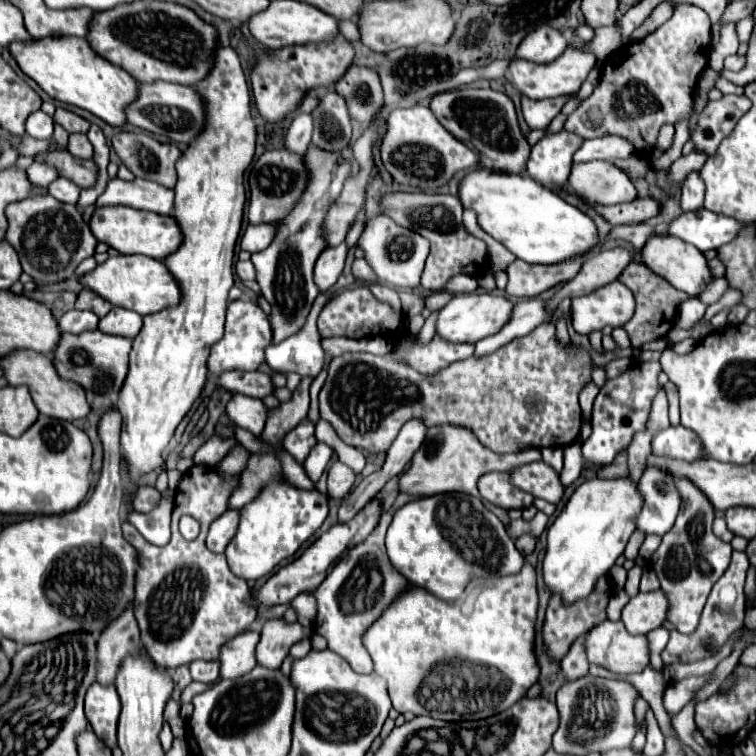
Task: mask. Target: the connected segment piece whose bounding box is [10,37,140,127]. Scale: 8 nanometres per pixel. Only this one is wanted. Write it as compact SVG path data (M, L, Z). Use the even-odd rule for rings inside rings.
M40 39L34 43L14 43L10 53L18 61L20 69L34 79L52 99L70 103L90 111L112 127L122 127L128 123L126 109L140 95L140 83L128 75L122 67L108 63L104 57L92 51L86 39Z

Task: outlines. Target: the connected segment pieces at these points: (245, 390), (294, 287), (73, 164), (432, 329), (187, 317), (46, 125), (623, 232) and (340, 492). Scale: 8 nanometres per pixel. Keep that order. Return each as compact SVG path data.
M228 371L224 375L218 375L218 385L232 393L242 393L258 399L270 395L274 389L270 375L260 371Z
M316 145L308 147L302 157L302 163L308 175L306 191L294 203L292 211L278 221L272 243L264 251L252 255L252 263L256 267L256 281L260 285L262 295L272 305L270 323L274 343L280 343L282 339L300 331L300 327L306 323L314 299L320 293L314 283L314 263L328 245L324 219L332 203L336 203L336 199L340 197L346 179L352 175L352 161L348 161L342 153L324 151Z
M60 151L42 157L42 161L54 163L60 169L62 177L72 179L80 187L94 187L98 181L98 165L94 163L94 159L74 159L68 151Z
M434 311L431 315L425 320L423 327L419 332L419 341L422 344L428 343L436 333L436 319L439 311Z
M218 47L216 51L216 67L210 71L210 75L196 83L196 91L206 101L206 113L208 113L208 127L188 145L188 149L182 153L182 157L176 163L178 171L178 183L174 187L176 191L176 203L172 217L178 221L184 241L182 247L164 259L170 273L178 279L180 287L184 287L184 295L178 307L168 307L160 313L146 315L142 331L134 337L134 347L130 353L130 371L128 377L120 389L118 395L118 409L122 413L122 457L130 475L130 481L134 483L134 491L124 499L130 501L136 495L138 481L164 465L162 451L168 447L178 423L184 419L184 415L190 411L194 401L200 397L202 387L206 385L208 367L206 359L210 353L210 347L222 337L224 333L224 317L228 307L228 291L234 285L234 249L242 227L242 215L244 215L244 171L250 165L254 157L254 143L256 143L256 127L250 113L250 89L246 83L244 69L240 65L240 59L232 47Z
M36 111L36 113L28 115L28 119L26 119L26 133L28 133L30 137L50 139L50 137L52 137L52 129L54 129L52 117L48 117L48 115L42 113L42 111Z
M638 223L638 225L620 225L620 227L612 227L610 231L612 237L620 237L624 241L630 241L634 245L634 261L642 263L642 247L644 243L650 239L650 235L654 235L654 227L648 223Z
M334 461L334 465L328 471L328 495L334 499L346 497L354 487L354 481L356 473L342 461Z

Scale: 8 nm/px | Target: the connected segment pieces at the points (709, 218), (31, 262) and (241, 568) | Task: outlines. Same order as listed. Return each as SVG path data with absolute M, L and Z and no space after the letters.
M700 209L694 213L682 213L670 223L668 233L678 239L698 247L700 251L720 249L724 243L730 243L740 233L742 223L720 213L712 213L708 209Z
M50 195L12 203L6 209L6 217L10 223L6 241L16 249L24 273L38 281L58 281L72 277L80 261L92 257L98 243L76 205L60 203Z
M282 477L270 481L248 505L240 509L238 531L226 547L228 567L234 575L244 579L260 579L270 575L282 559L292 557L300 545L320 529L326 515L328 495L322 495L318 489L298 489Z

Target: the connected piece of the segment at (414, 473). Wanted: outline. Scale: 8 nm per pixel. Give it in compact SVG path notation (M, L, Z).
M442 425L442 427L430 427L426 441L418 449L416 457L412 459L412 465L408 471L402 473L398 481L398 493L406 493L412 497L430 497L438 493L470 493L478 495L476 483L482 475L490 471L510 471L512 467L530 463L542 459L540 451L524 451L524 453L506 453L500 455L488 447L484 447L472 431L466 431L464 427L452 427L452 425Z

